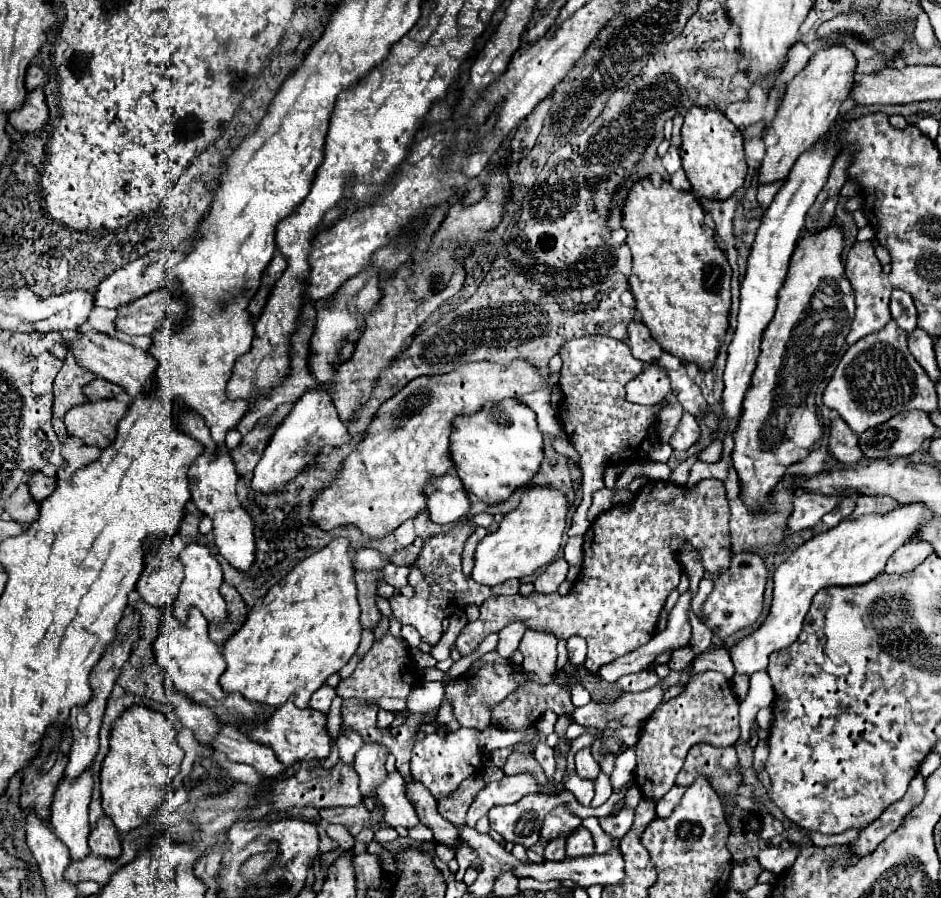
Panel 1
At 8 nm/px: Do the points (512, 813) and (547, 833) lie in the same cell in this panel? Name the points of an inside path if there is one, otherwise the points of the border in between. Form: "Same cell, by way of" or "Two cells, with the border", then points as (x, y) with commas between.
Two cells, with the border (541, 842), (540, 831), (542, 823), (555, 808), (559, 806), (567, 807), (572, 814), (581, 818), (582, 821)

